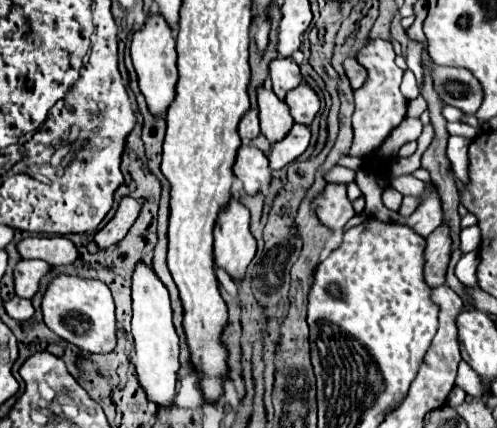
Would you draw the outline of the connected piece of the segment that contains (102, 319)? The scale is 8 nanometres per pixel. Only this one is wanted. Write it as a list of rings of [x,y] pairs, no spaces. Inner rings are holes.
[[[78,276],[54,278],[46,288],[42,312],[46,326],[66,342],[78,346],[80,350],[92,354],[110,354],[116,348],[118,326],[114,316],[114,300],[110,288],[100,280],[84,280]]]

